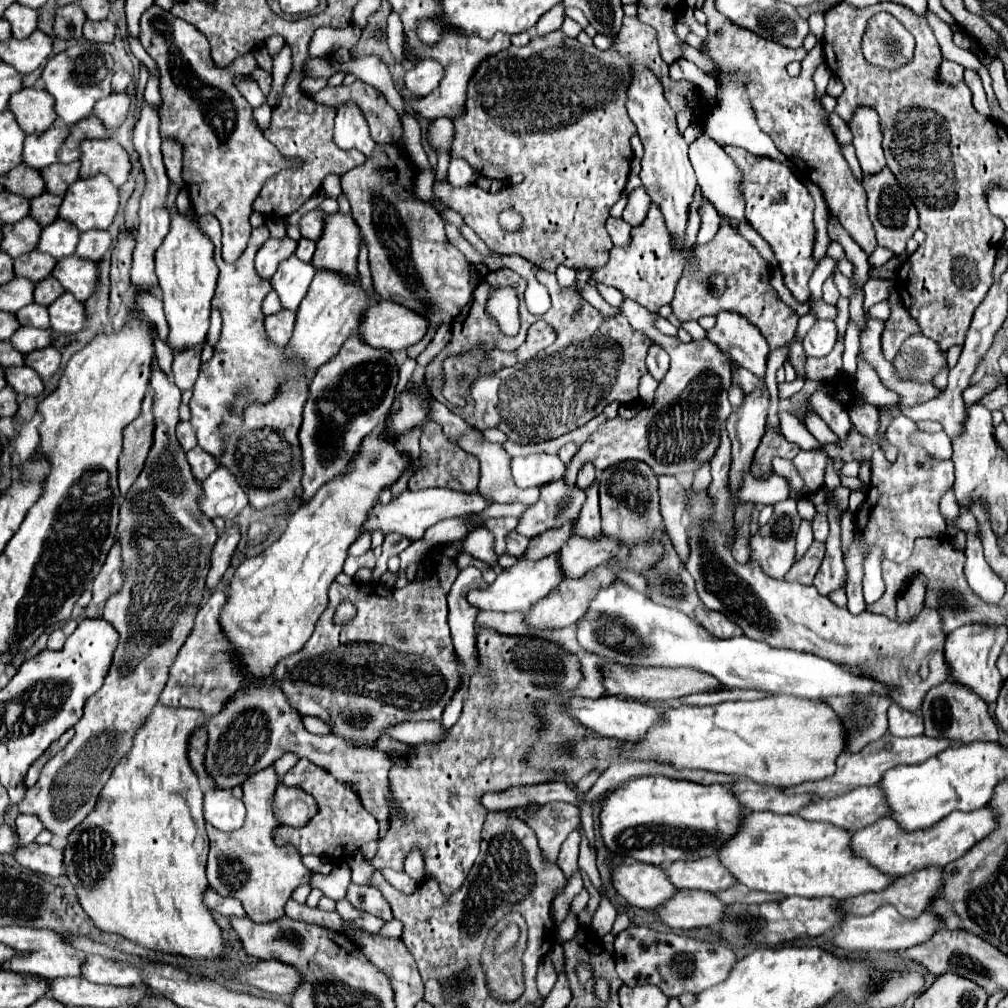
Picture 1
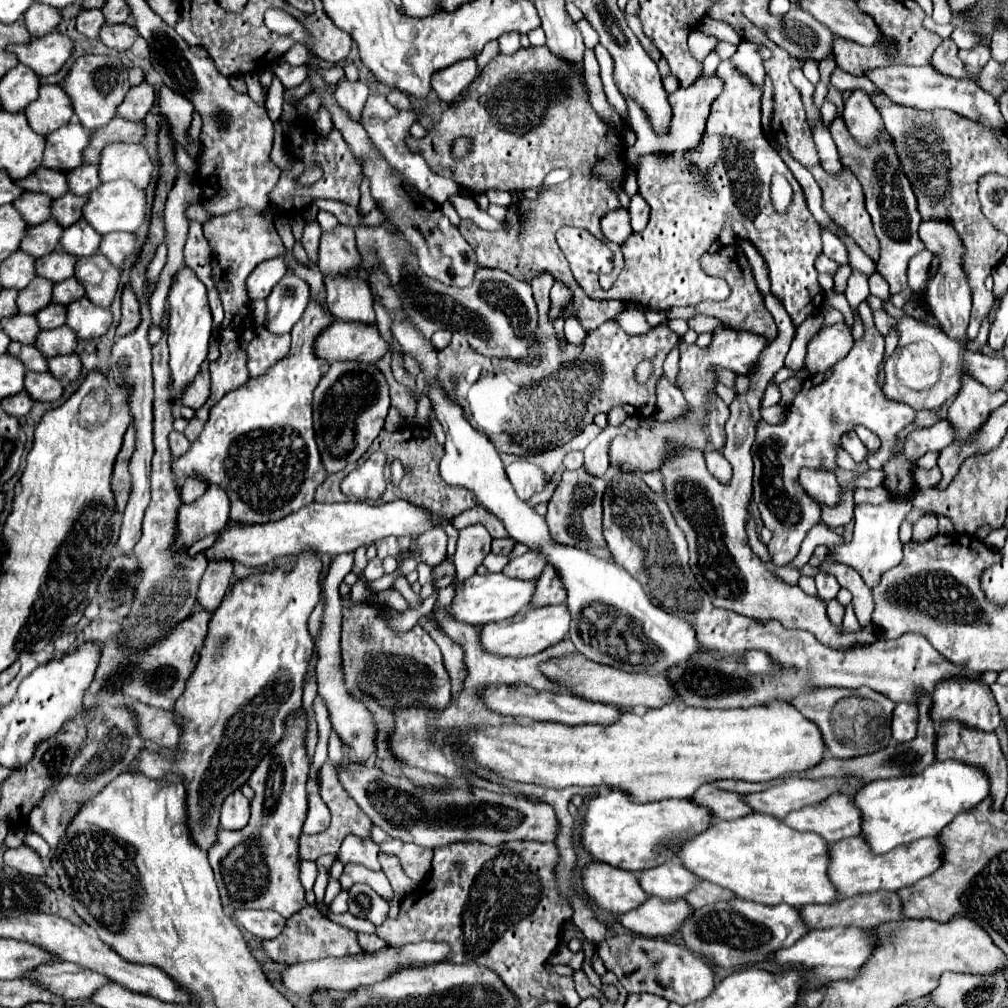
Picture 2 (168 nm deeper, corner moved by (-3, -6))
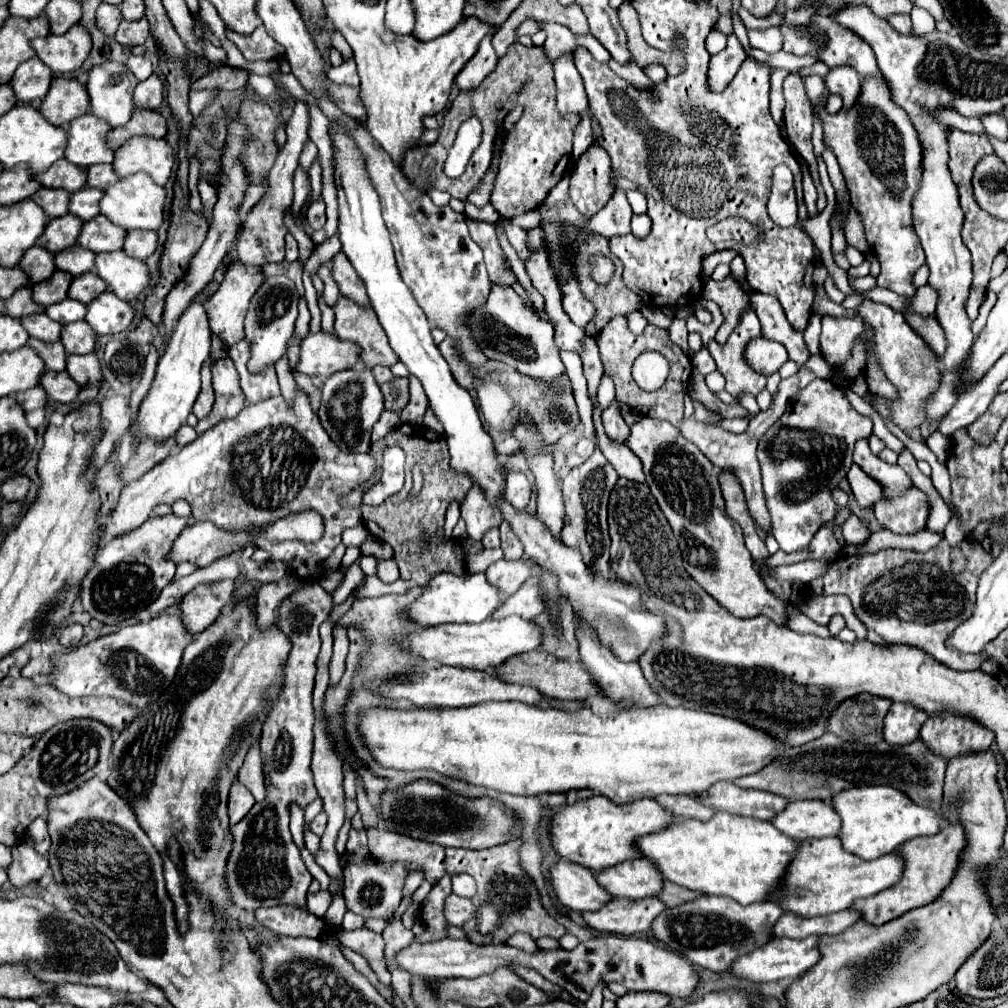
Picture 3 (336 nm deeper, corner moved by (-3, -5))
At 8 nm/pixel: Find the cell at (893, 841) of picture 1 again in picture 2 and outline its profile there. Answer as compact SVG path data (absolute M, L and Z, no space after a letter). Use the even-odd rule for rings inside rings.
M858 835L830 845L828 875L830 881L836 885L836 889L840 891L838 899L844 899L856 893L874 893L880 889L898 891L902 887L910 887L922 877L928 877L930 873L940 869L942 863L944 863L944 845L940 843L938 835L914 841L912 845L902 845L900 849L892 849L890 853L884 855L872 853L868 841L864 841L864 837Z

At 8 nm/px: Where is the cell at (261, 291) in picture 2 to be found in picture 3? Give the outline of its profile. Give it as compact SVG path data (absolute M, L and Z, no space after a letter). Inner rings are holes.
M236 262L224 282L220 284L218 292L208 300L206 304L206 314L208 314L208 324L210 324L210 332L212 336L220 338L222 344L224 344L224 350L228 352L234 344L238 344L242 338L244 338L244 316L248 312L248 304L250 304L250 298L254 296L256 288L260 288L260 284L264 282L264 274L258 272L258 274L248 274L244 264Z

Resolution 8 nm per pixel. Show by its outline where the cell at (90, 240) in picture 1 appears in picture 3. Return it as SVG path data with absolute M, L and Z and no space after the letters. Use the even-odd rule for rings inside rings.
M130 230L128 240L124 240L124 252L140 260L152 256L156 246L158 246L158 234L154 230Z

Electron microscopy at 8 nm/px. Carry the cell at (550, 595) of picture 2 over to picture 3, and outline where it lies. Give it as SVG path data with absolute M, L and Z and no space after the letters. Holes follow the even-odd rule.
M530 576L526 580L526 584L520 586L518 592L514 592L512 596L508 596L504 600L504 604L500 608L496 608L496 612L492 614L492 618L500 620L500 618L506 618L510 614L516 614L516 616L520 616L524 620L532 620L542 610L544 610L544 604L540 604L540 598L538 598L536 576Z

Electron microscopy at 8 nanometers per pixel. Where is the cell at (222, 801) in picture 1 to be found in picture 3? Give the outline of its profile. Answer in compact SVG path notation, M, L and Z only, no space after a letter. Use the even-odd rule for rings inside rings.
M238 780L230 788L230 800L228 800L228 814L230 814L230 824L240 822L248 810L254 806L254 796L246 786L242 786Z

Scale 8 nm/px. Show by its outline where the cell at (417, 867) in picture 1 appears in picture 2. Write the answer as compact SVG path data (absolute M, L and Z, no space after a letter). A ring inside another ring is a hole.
M388 839L380 843L380 851L388 855L396 855L402 863L404 873L414 883L424 883L430 875L430 863L432 863L432 849L418 847L414 843L404 843L400 839Z

